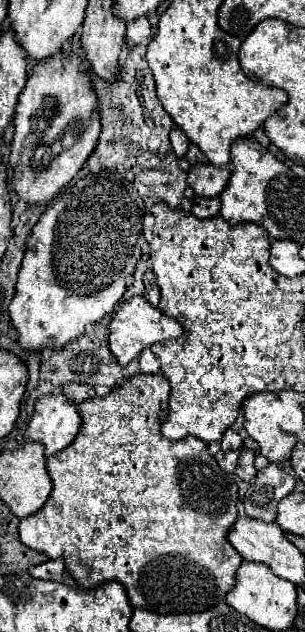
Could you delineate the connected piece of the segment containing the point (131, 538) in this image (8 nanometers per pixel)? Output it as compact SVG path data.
M154 373L154 375L132 375L130 379L126 379L124 383L120 383L118 387L114 387L106 397L94 397L88 399L80 405L80 415L82 415L82 429L78 433L78 437L60 453L56 453L54 457L48 457L48 473L52 477L54 489L46 501L46 505L30 515L24 517L20 521L20 541L30 547L36 549L44 555L48 555L50 559L62 557L66 561L66 571L68 575L84 589L94 589L98 587L102 581L120 581L126 587L128 599L132 607L142 607L160 615L168 615L168 613L198 613L198 611L206 611L210 607L214 607L218 601L224 599L224 595L236 585L236 571L242 565L242 557L240 553L228 543L228 531L232 529L232 525L238 519L238 497L234 493L234 489L230 489L226 485L224 479L224 471L218 467L218 463L214 461L214 457L208 451L208 445L204 441L188 436L184 441L170 441L160 433L160 425L164 423L164 419L168 417L168 399L170 399L170 383L162 373Z

